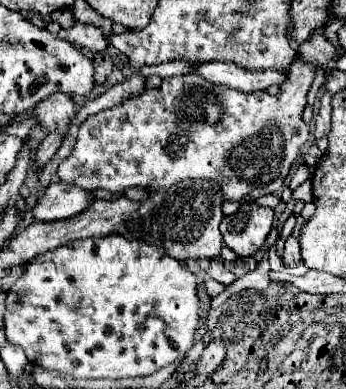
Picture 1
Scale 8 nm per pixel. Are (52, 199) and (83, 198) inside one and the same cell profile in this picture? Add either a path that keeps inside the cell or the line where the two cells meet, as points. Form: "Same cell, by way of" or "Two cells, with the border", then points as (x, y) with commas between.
Same cell, by way of (52, 200)

